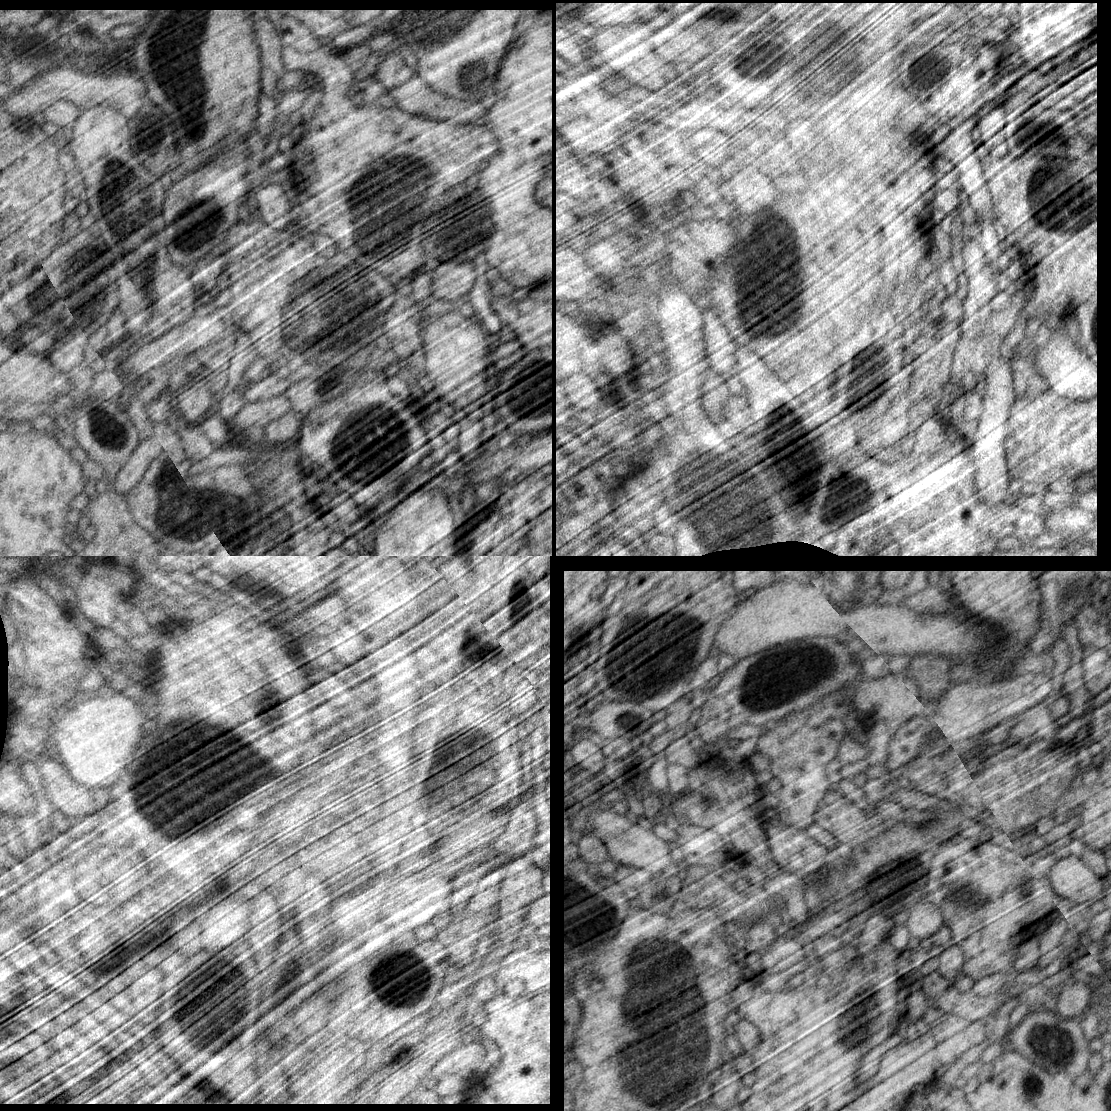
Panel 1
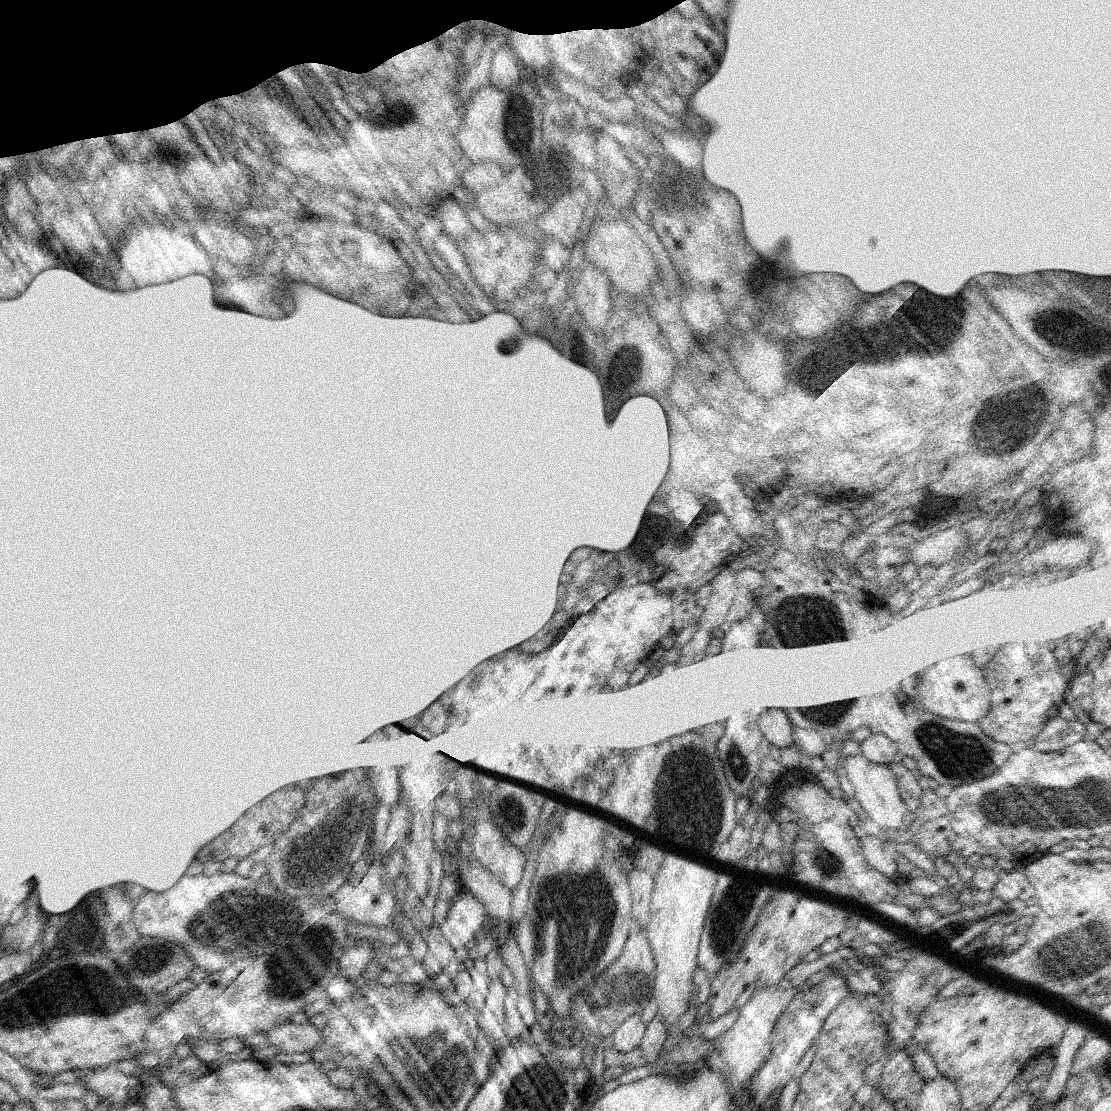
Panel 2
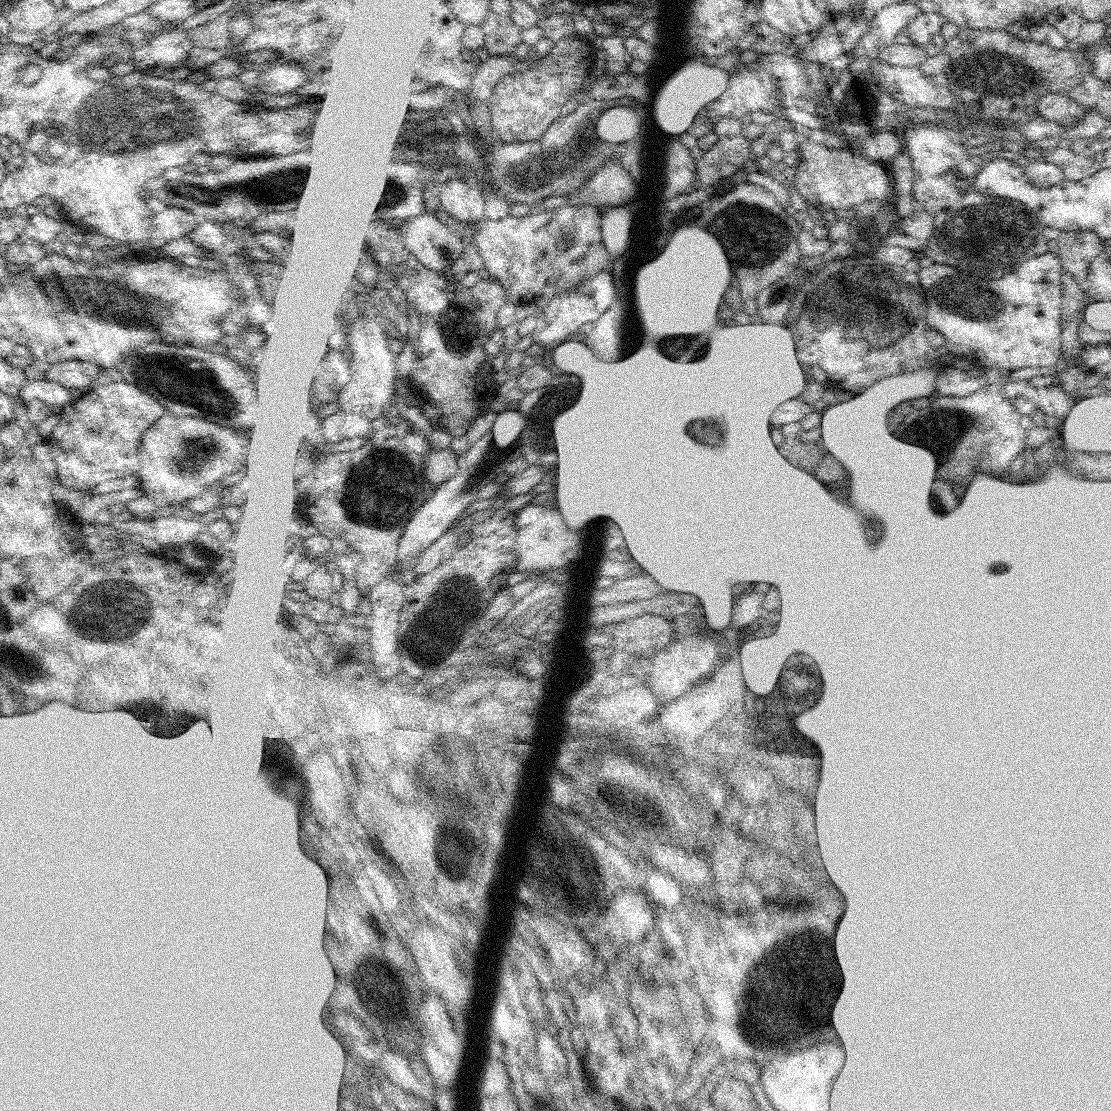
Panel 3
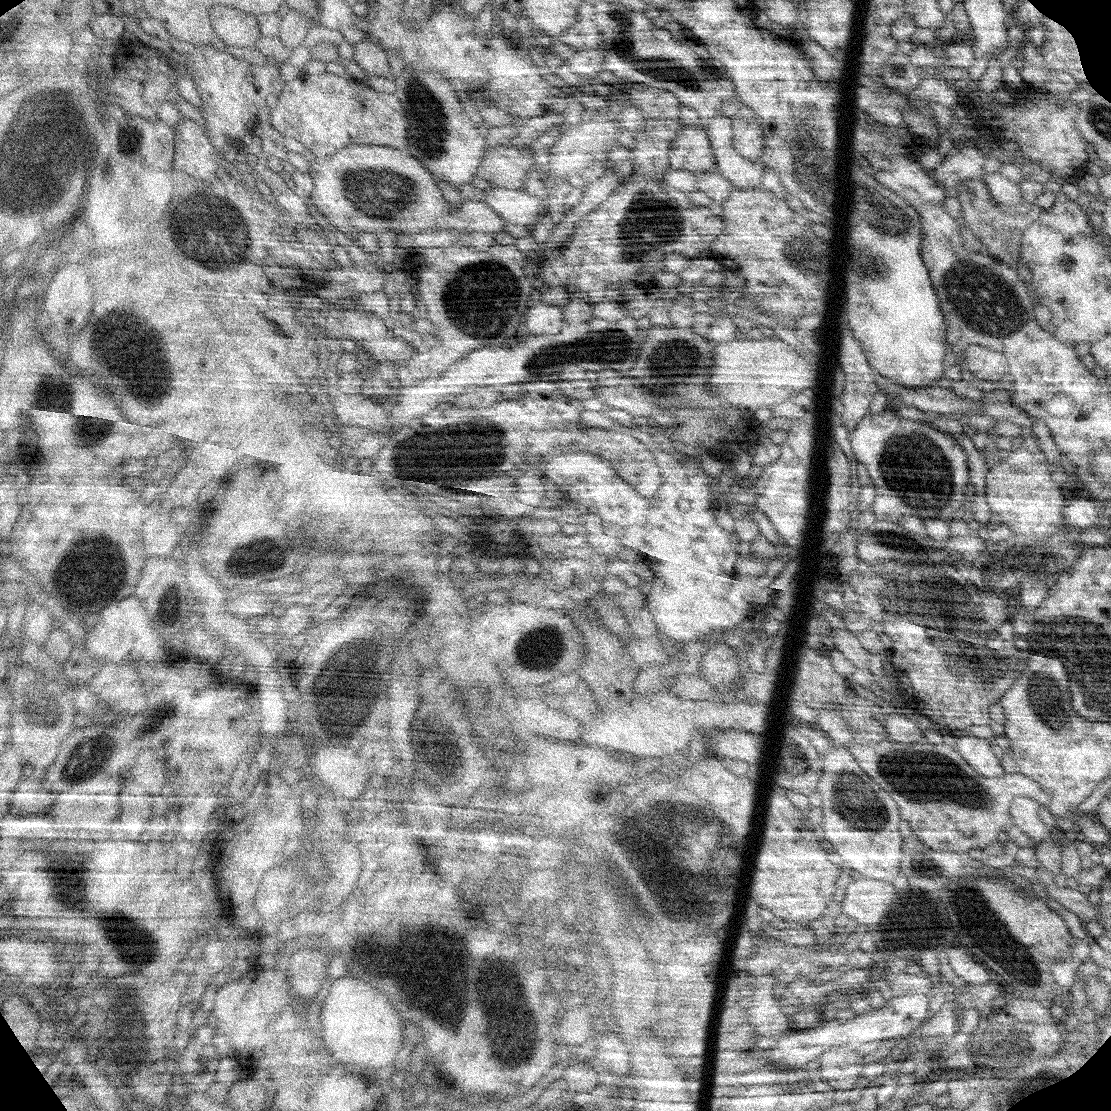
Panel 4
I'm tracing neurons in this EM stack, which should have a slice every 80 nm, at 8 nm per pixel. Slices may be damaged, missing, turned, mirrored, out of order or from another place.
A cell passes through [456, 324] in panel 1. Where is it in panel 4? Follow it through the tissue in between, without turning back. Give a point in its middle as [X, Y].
[1022, 488]

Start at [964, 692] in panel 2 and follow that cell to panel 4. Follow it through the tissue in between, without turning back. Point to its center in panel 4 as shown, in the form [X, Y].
[367, 188]

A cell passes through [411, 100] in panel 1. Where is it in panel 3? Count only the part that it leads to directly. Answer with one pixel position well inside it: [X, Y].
[1079, 246]

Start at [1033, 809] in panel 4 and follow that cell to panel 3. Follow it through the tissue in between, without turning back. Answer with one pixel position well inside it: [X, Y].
[1050, 399]

